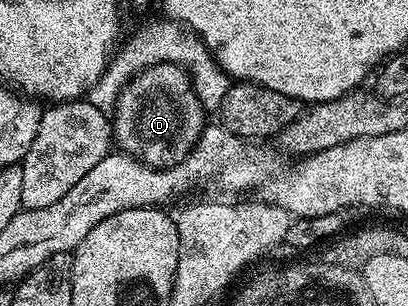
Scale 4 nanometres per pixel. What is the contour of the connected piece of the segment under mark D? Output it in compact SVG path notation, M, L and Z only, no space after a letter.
M161 63L134 75L115 101L113 112L113 143L122 154L132 155L150 167L172 167L180 163L195 146L205 126L205 112L191 85L191 76L177 63Z

